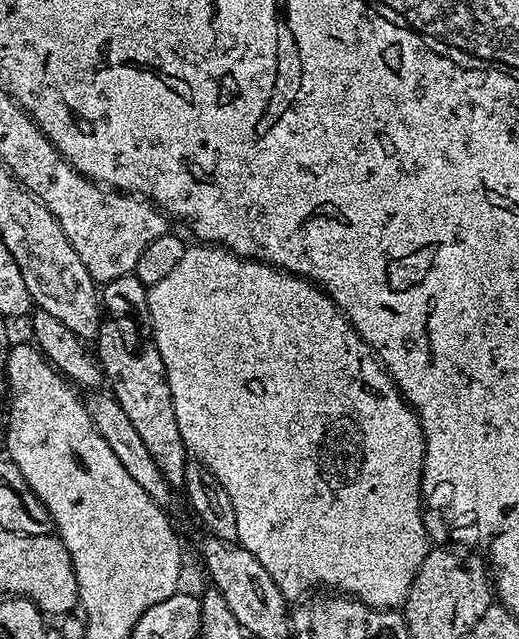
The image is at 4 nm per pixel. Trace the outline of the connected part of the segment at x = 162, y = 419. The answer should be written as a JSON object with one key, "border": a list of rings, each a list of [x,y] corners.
{"border":[[[102,319],[95,341],[95,355],[107,381],[108,391],[118,400],[132,426],[135,426],[136,433],[143,438],[149,455],[155,460],[170,489],[177,490],[185,483],[185,471],[191,463],[191,457],[185,451],[183,434],[179,434],[179,422],[175,418],[175,406],[163,358],[152,339],[145,337],[144,340],[137,328],[140,327],[136,320]]]}

